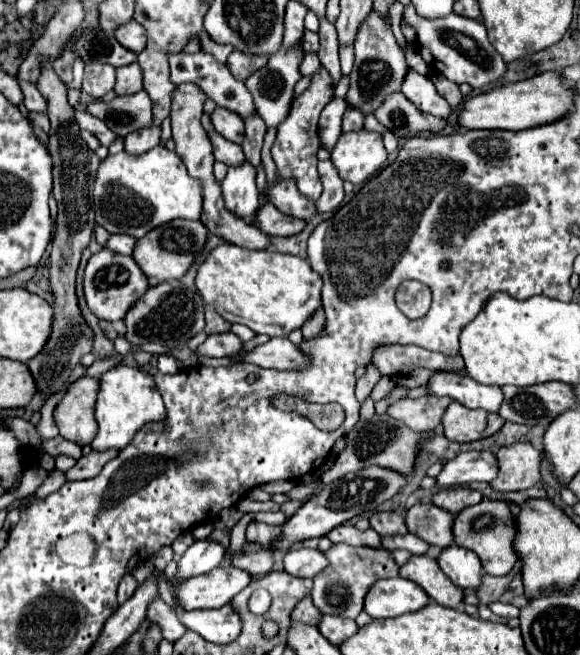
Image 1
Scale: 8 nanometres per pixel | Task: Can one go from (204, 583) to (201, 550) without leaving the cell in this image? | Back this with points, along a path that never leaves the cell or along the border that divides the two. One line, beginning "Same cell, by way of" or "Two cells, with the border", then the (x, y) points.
Two cells, with the border (173, 586), (178, 585), (182, 579), (206, 574), (225, 561)

